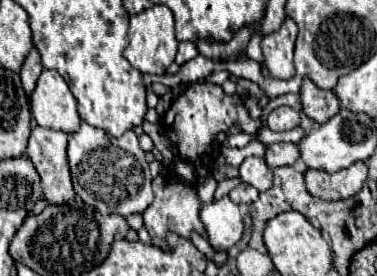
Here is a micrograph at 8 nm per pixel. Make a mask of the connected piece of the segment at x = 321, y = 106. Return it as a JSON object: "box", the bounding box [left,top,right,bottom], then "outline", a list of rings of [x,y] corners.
{"box":[300,77,340,123],"outline":[[[304,77],[302,81],[300,101],[302,101],[302,111],[316,123],[326,123],[326,119],[334,117],[340,111],[340,103],[334,91],[324,91],[316,87],[308,77]]]}

